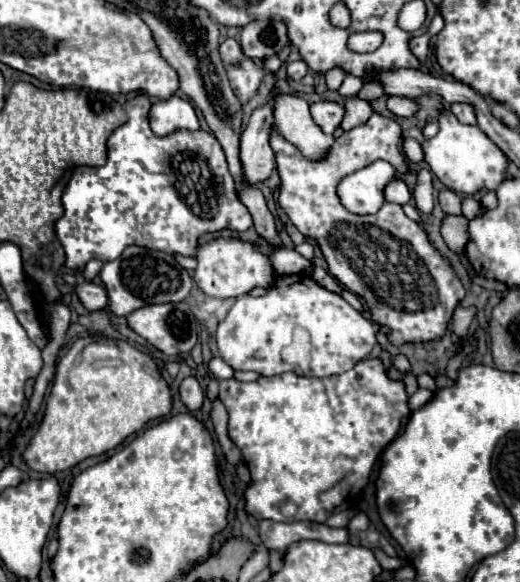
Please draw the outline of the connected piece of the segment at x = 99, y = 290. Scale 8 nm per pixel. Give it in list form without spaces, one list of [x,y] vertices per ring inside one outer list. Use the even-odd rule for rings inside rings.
[[[78,276],[78,282],[76,282],[76,294],[80,298],[80,302],[84,304],[86,310],[102,310],[108,302],[106,298],[106,290],[82,276]]]

